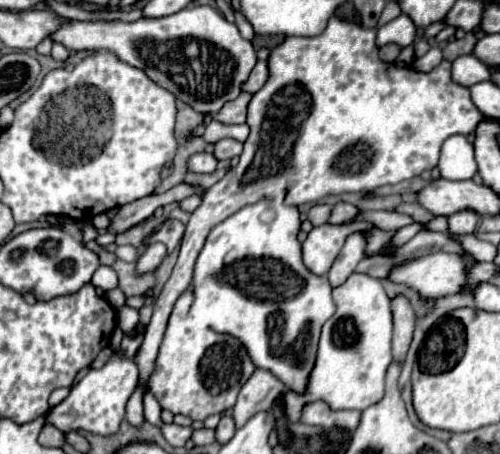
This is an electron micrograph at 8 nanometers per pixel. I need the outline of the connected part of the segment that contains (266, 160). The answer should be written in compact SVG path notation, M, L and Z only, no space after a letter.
M333 17L329 19L321 35L285 37L281 45L271 49L267 59L269 79L265 81L261 91L251 97L247 107L247 125L251 133L243 143L239 163L231 167L221 181L205 191L203 203L191 213L191 221L185 227L175 269L155 301L151 323L147 325L143 343L133 357L139 367L139 383L127 403L125 415L127 421L133 423L133 427L141 427L141 423L145 423L143 397L149 391L149 375L153 373L171 309L177 297L189 287L197 255L201 253L209 231L217 223L221 223L221 219L227 219L249 203L257 203L257 199L275 199L281 191L285 191L285 203L301 205L317 203L327 195L363 193L383 185L395 185L419 177L423 171L431 171L433 167L437 167L439 149L447 137L469 135L483 119L481 111L477 111L475 103L471 101L469 87L453 81L449 61L443 61L429 73L415 71L413 67L399 67L397 63L387 63L379 57L379 47L375 41L377 31L379 27L365 29Z

